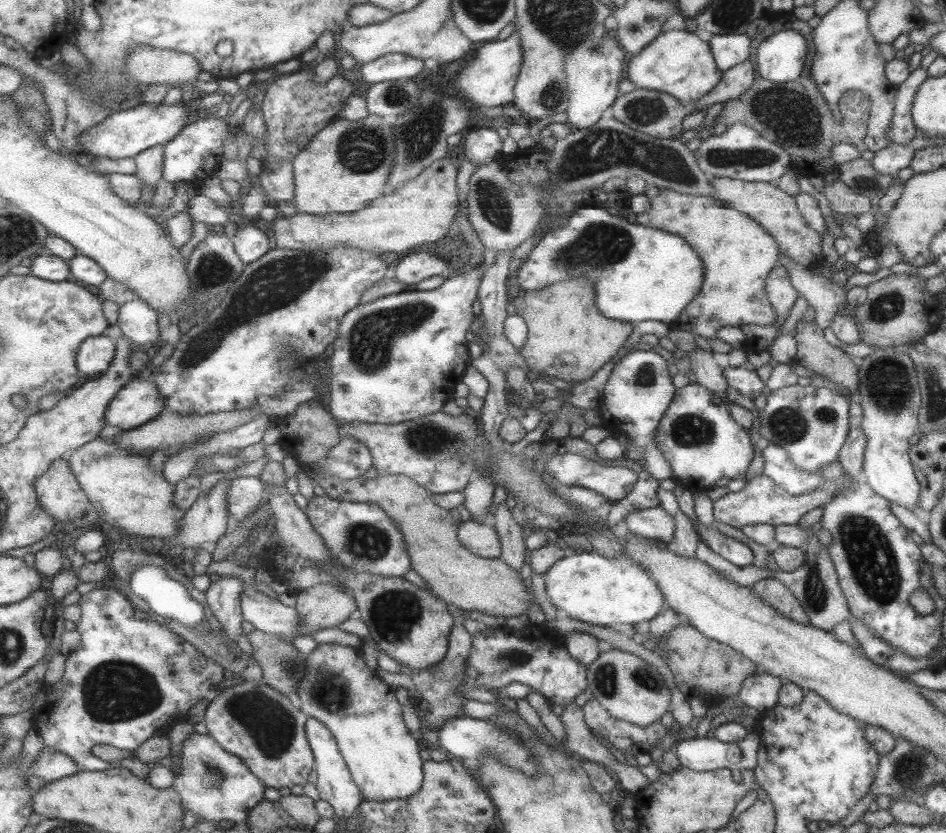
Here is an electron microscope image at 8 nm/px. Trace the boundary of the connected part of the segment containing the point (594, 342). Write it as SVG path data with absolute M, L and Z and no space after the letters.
M583 278L553 283L541 290L519 288L517 295L510 302L526 324L528 331L519 353L525 360L524 364L528 372L535 377L543 374L564 381L585 380L595 374L602 364L611 360L633 328L633 323L605 318L595 306L593 285Z

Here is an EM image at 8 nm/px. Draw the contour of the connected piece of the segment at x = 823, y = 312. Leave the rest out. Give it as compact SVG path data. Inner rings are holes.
M781 251L778 252L776 264L787 271L791 286L813 309L814 323L822 329L829 327L832 318L846 306L845 289L832 283L826 273L811 274Z

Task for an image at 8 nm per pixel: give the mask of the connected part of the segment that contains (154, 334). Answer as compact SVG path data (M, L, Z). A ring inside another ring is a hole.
M136 298L123 303L119 309L118 326L125 336L142 348L159 344L159 311L144 300Z

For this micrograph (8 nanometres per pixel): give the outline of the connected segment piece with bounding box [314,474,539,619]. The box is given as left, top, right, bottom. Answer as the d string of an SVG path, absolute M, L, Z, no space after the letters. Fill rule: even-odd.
M325 474L325 476L317 476L314 484L321 487L329 497L343 502L377 504L401 532L404 546L407 547L411 568L426 582L427 588L445 604L457 607L463 612L475 611L487 616L500 616L505 619L527 614L531 604L539 607L530 587L524 586L520 575L511 570L499 557L481 558L469 552L467 548L463 548L457 542L457 527L461 522L454 520L449 514L449 510L437 506L437 503L433 502L433 494L425 490L425 488L417 486L417 483L413 482L411 478L401 474L393 474L383 477L377 476L375 479L371 478L371 480L365 478L365 476L353 480L341 480L337 476Z

